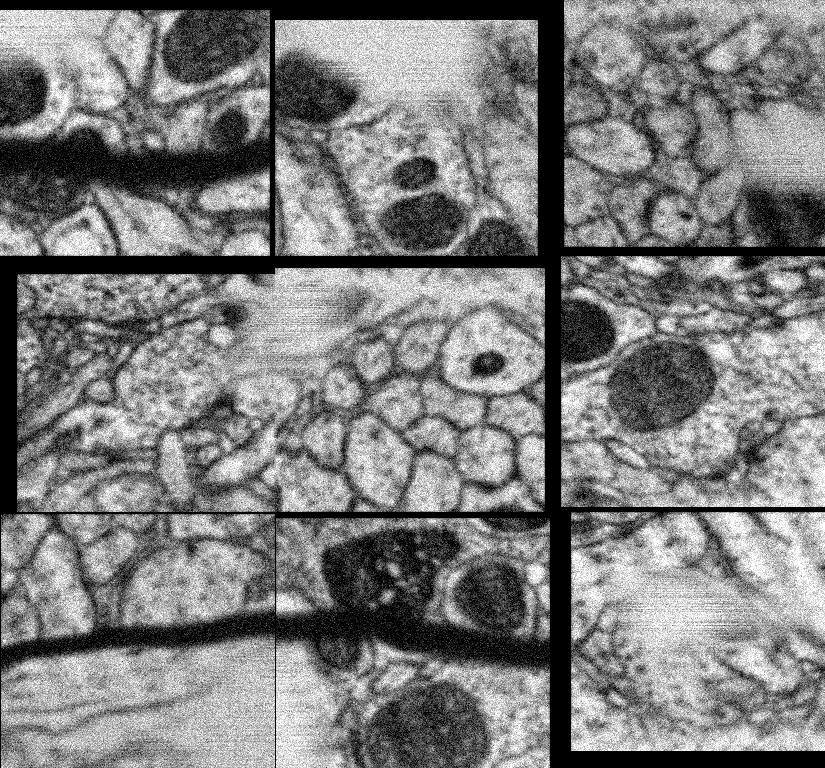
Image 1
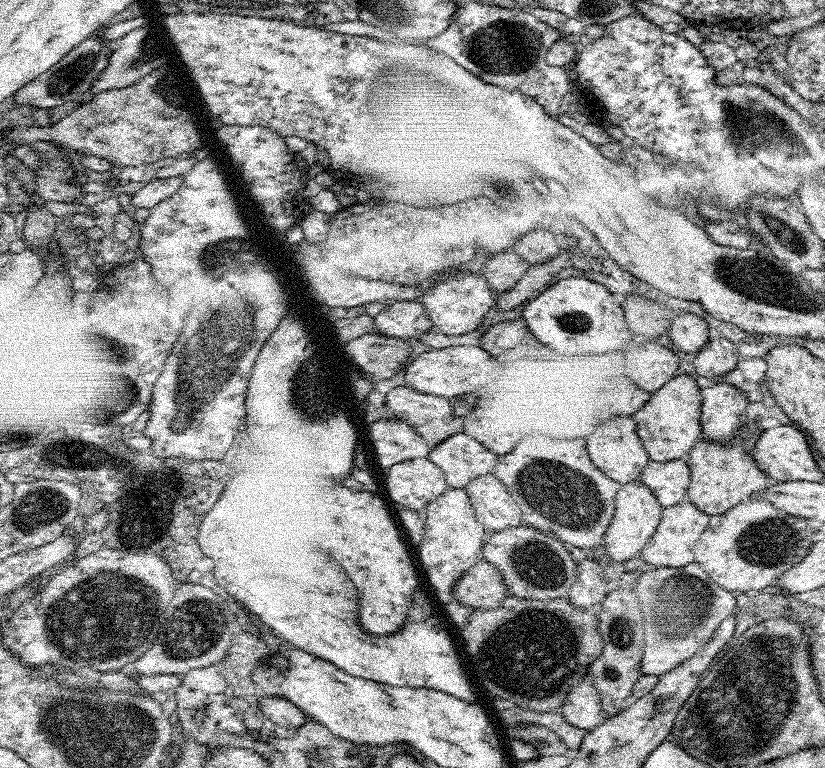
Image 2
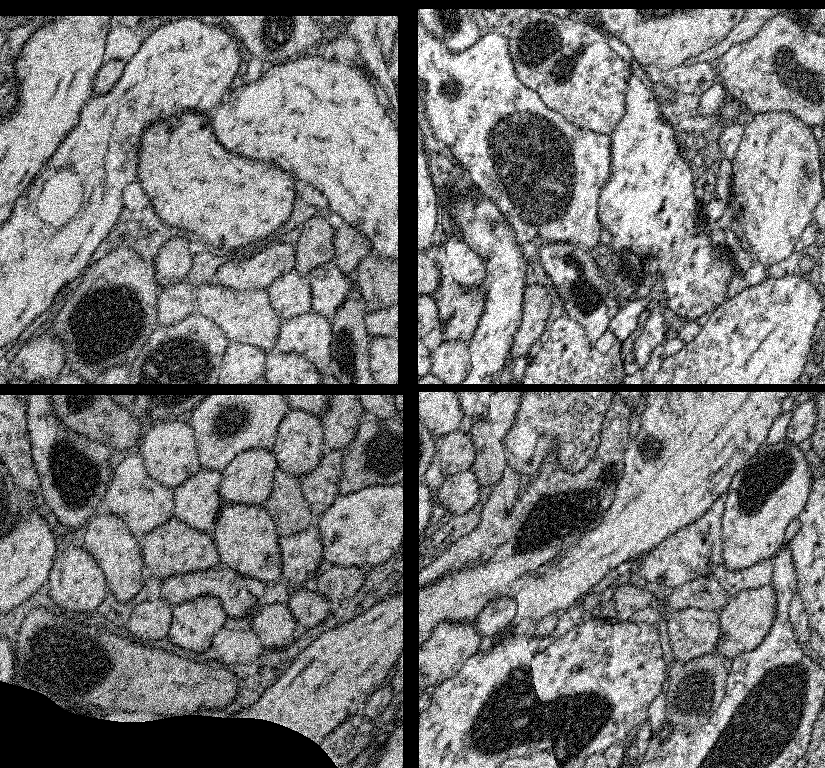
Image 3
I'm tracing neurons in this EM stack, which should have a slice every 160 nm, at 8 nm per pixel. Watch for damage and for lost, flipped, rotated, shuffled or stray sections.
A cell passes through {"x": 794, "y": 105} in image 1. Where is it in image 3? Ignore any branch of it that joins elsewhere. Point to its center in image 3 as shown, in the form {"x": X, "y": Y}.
{"x": 486, "y": 230}

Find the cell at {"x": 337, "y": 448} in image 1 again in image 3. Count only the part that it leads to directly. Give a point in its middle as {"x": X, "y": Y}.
{"x": 226, "y": 583}

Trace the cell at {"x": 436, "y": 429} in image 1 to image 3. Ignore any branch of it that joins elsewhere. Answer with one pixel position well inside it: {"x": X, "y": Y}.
{"x": 288, "y": 508}

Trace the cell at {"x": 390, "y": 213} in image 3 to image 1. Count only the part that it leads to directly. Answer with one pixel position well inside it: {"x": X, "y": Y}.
{"x": 55, "y": 682}

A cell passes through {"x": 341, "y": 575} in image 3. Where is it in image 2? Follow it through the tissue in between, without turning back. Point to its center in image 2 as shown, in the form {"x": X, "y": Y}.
{"x": 642, "y": 316}

